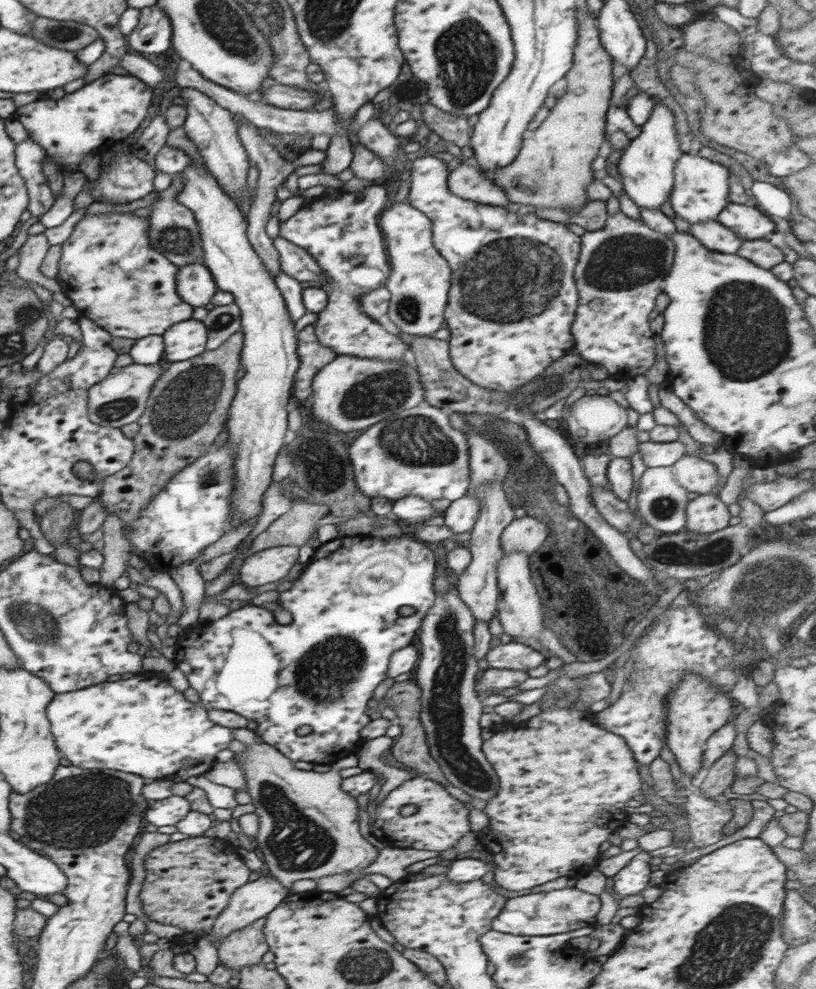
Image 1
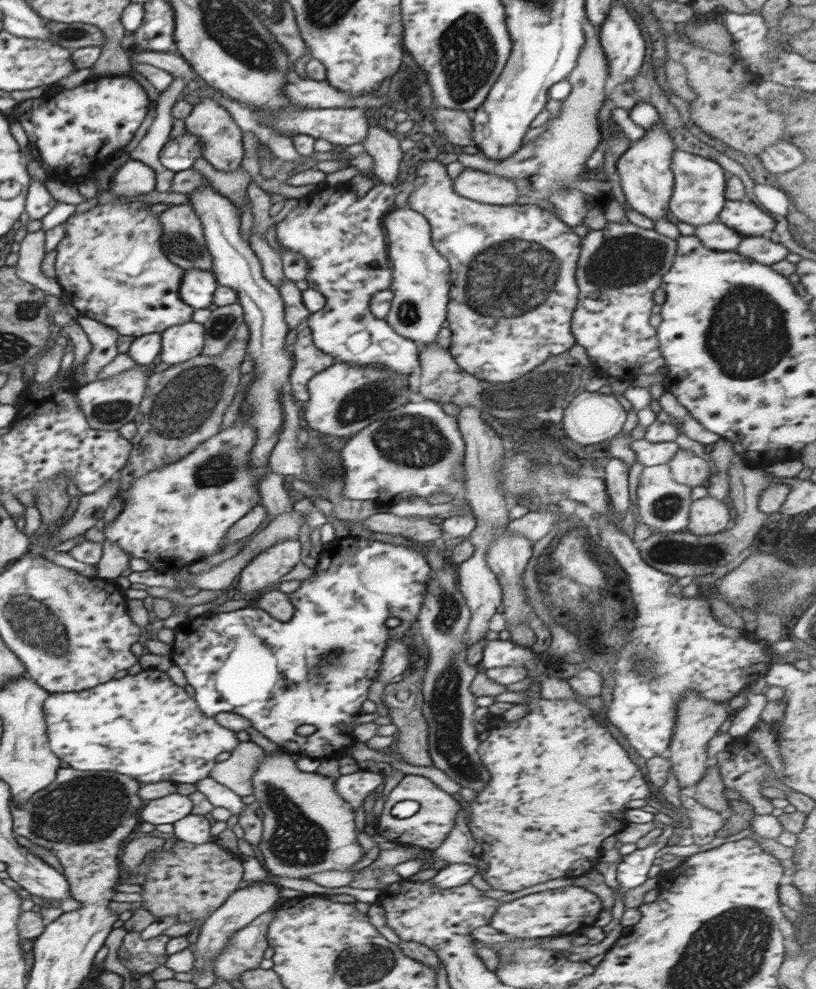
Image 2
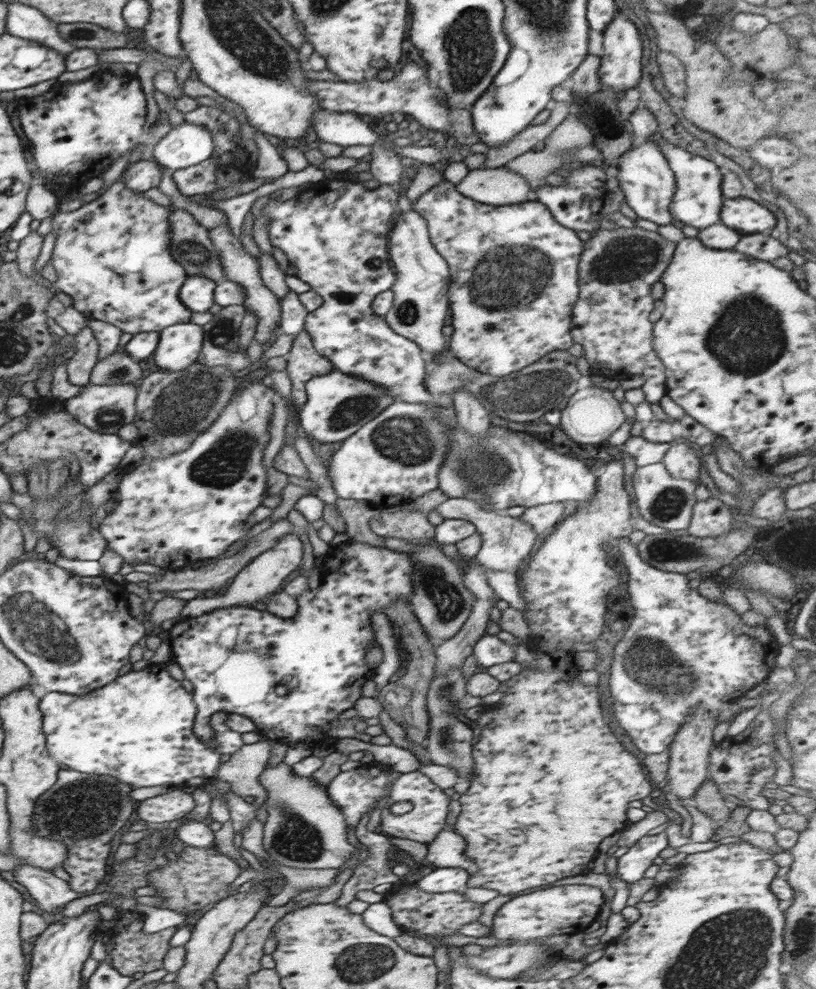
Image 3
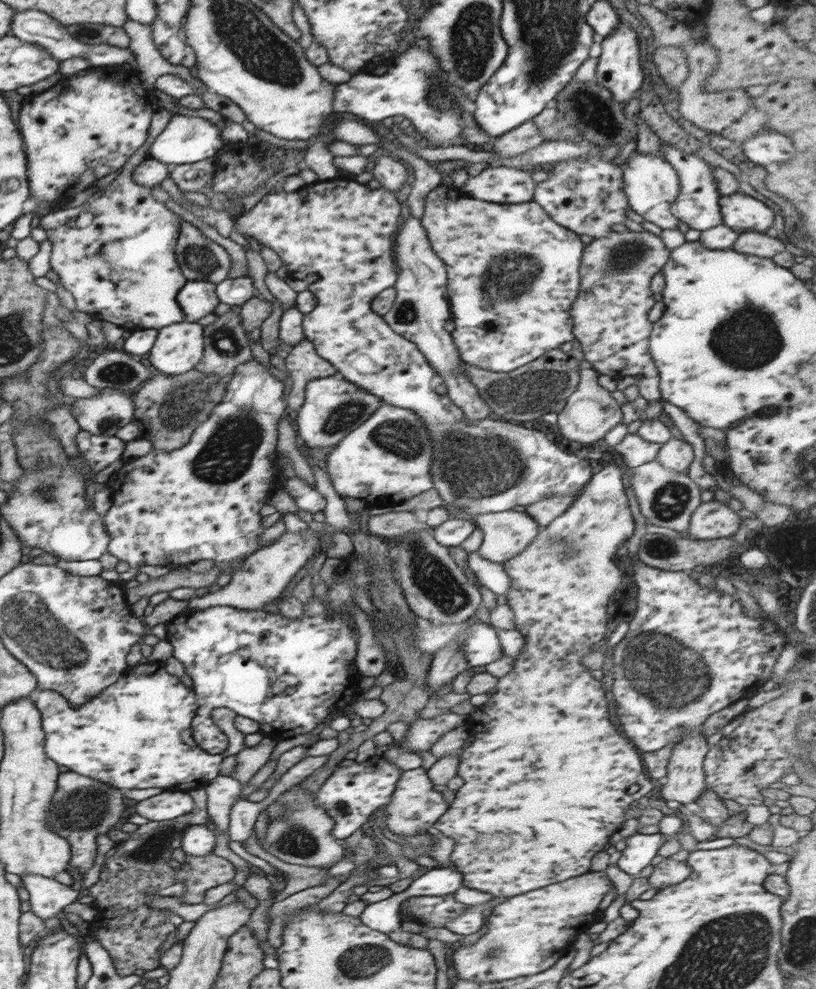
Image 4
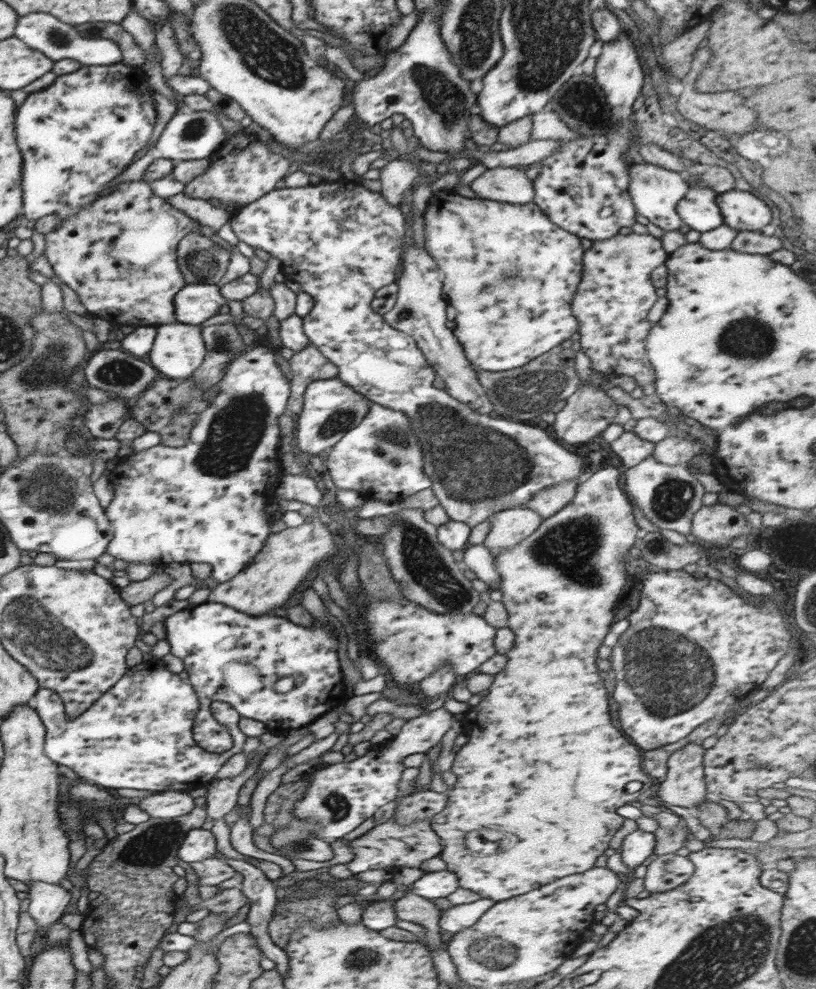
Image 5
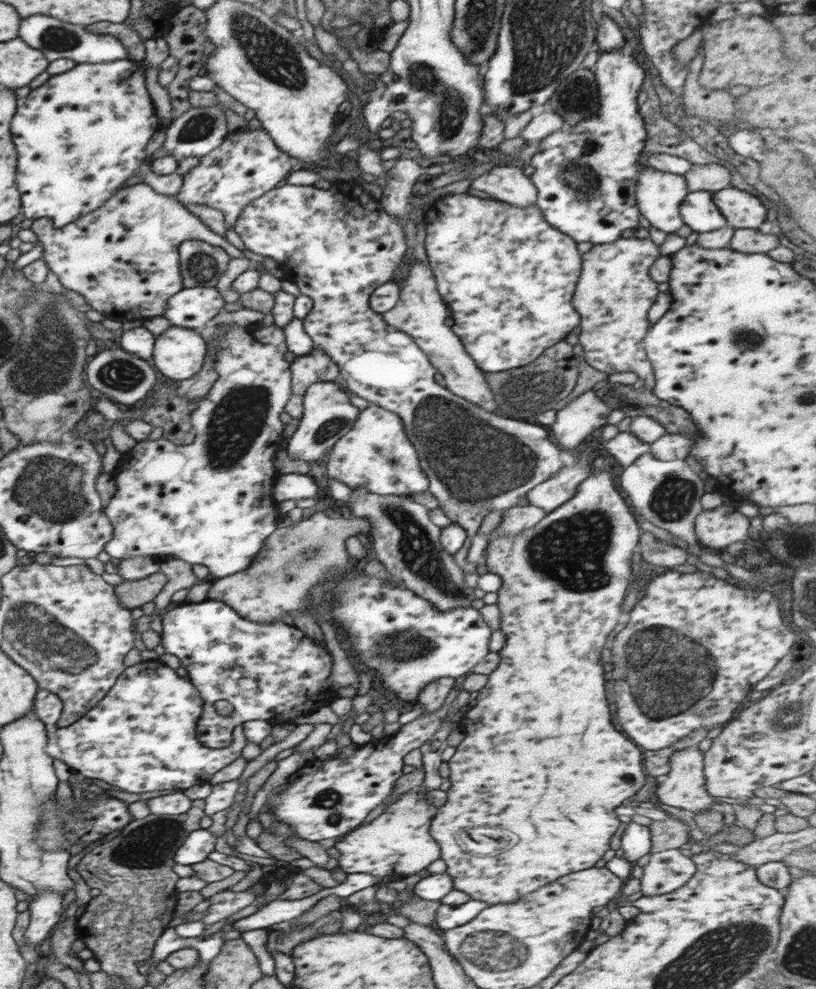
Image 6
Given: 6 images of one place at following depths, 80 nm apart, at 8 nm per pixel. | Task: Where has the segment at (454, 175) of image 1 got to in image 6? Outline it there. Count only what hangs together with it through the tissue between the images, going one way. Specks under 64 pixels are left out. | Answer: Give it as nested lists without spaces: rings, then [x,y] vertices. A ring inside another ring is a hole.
[[[495,166],[471,181],[470,187],[485,192],[492,199],[522,208],[537,201],[536,186],[519,167]]]

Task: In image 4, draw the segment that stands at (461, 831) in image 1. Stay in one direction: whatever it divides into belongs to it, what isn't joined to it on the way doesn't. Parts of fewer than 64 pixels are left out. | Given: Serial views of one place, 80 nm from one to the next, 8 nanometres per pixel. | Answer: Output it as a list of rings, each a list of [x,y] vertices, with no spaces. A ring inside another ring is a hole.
[[[415,768],[403,771],[396,783],[392,800],[385,806],[387,814],[385,824],[388,830],[403,836],[416,836],[420,830],[432,830],[437,820],[449,809],[449,802],[444,793],[434,790],[433,782],[427,775],[427,770]]]

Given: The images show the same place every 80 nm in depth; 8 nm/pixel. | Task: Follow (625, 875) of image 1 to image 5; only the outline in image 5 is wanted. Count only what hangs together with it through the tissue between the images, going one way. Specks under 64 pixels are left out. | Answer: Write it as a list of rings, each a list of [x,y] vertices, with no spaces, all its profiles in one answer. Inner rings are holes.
[[[639,828],[624,838],[620,853],[622,863],[628,867],[630,874],[655,853],[656,844],[654,833],[642,832]]]

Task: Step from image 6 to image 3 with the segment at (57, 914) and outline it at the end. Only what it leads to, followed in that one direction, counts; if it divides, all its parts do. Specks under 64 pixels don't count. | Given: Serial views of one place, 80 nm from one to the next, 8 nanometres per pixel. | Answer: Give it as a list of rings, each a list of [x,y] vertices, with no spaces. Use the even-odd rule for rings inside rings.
[[[16,866],[13,874],[16,881],[26,887],[30,899],[35,904],[34,910],[46,917],[54,914],[58,907],[64,907],[74,899],[84,896],[74,892],[67,882],[54,876],[53,872],[40,870],[36,866]]]

